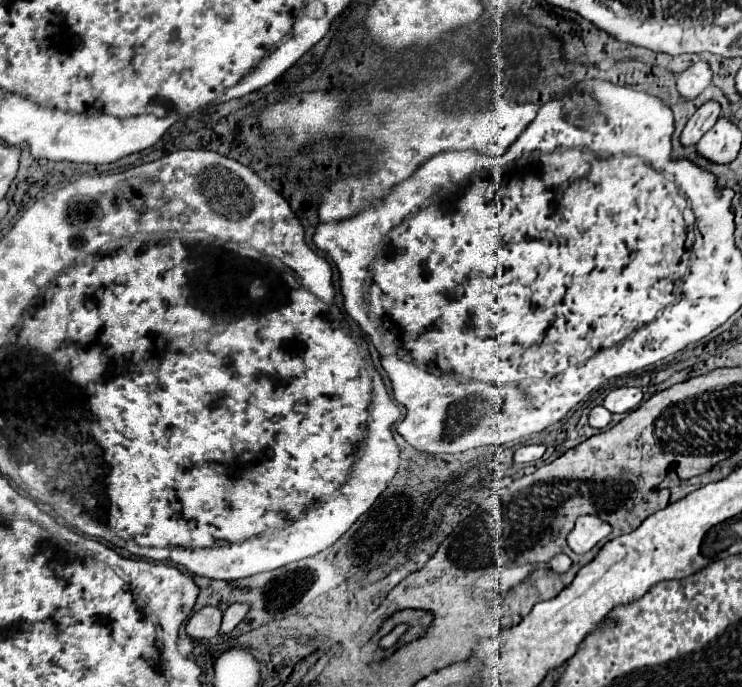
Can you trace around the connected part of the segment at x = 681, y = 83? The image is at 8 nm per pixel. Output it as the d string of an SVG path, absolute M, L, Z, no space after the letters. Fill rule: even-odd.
M696 62L688 70L676 76L678 92L684 100L696 98L706 86L710 86L710 82L712 82L712 72L706 62Z

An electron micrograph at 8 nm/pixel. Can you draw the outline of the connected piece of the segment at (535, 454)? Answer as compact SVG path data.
M540 444L520 446L520 448L514 452L514 462L532 462L532 460L538 460L538 458L542 458L544 450L546 450L546 448L540 446Z

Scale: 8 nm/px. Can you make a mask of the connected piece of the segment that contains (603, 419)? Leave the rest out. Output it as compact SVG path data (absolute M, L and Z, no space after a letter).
M600 404L600 406L594 406L594 408L592 408L590 418L588 418L588 424L602 430L602 428L606 428L606 426L610 424L610 420L612 420L612 414Z

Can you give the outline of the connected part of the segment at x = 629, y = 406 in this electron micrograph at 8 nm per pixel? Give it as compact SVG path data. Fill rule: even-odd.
M614 388L604 398L604 406L614 414L624 414L634 410L642 402L642 390L640 388Z

